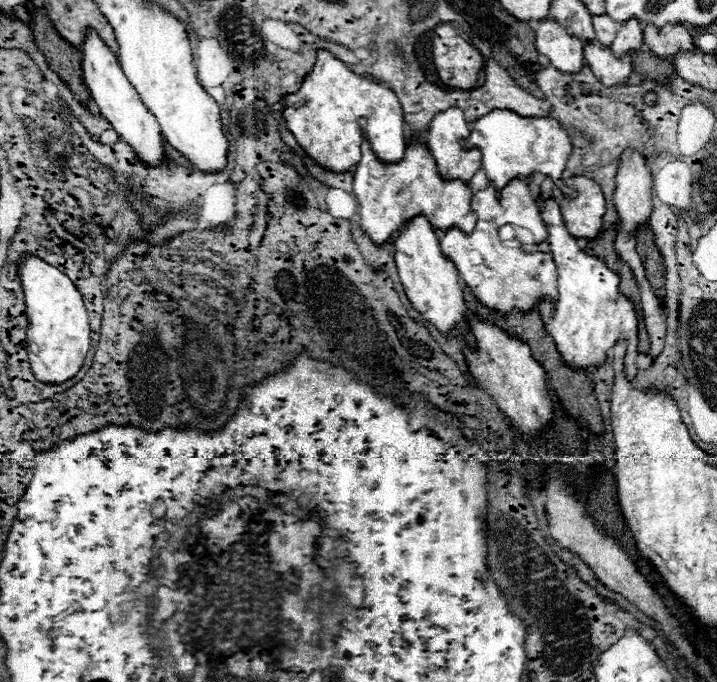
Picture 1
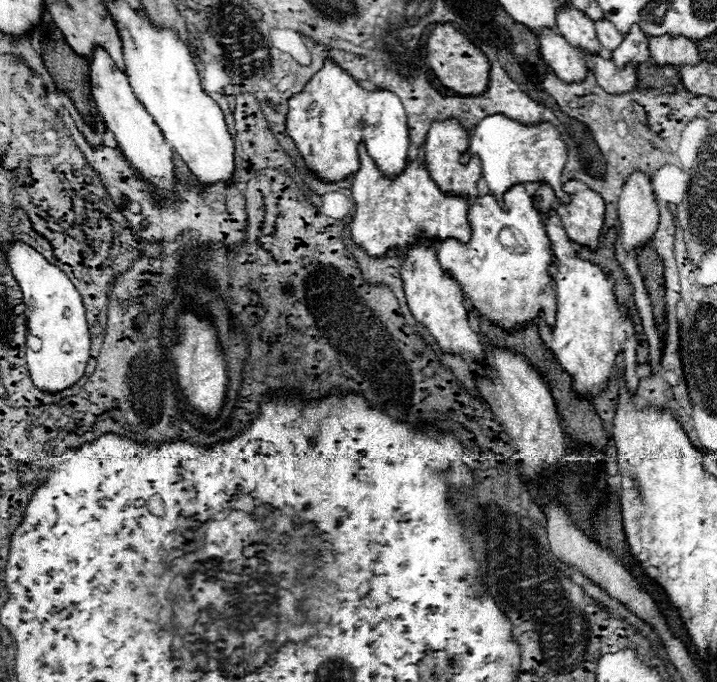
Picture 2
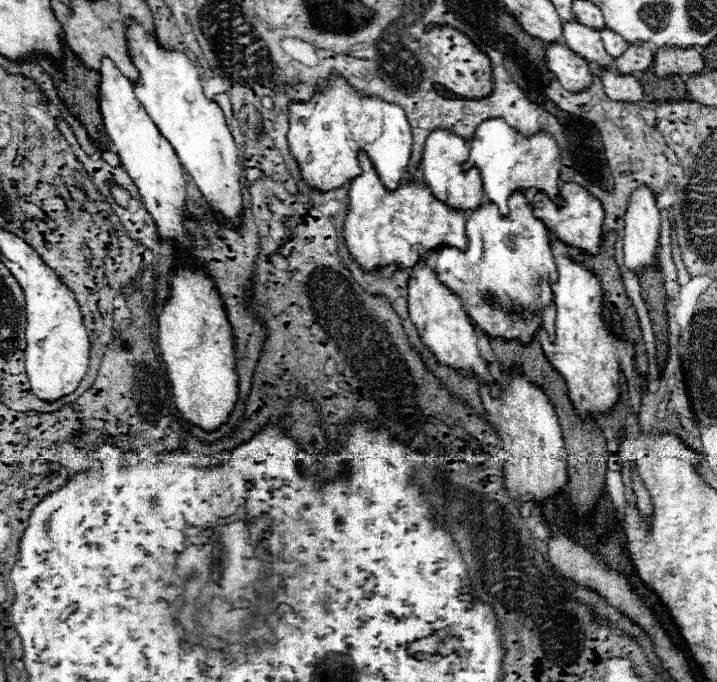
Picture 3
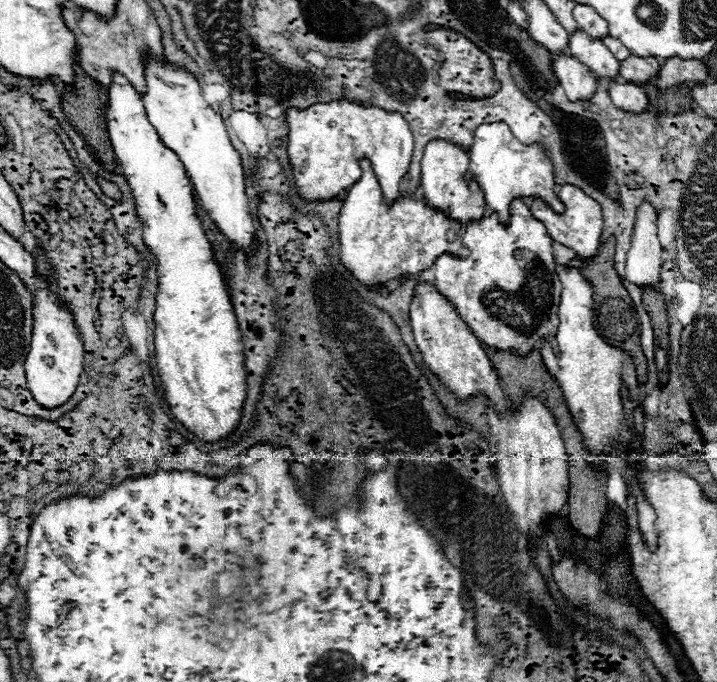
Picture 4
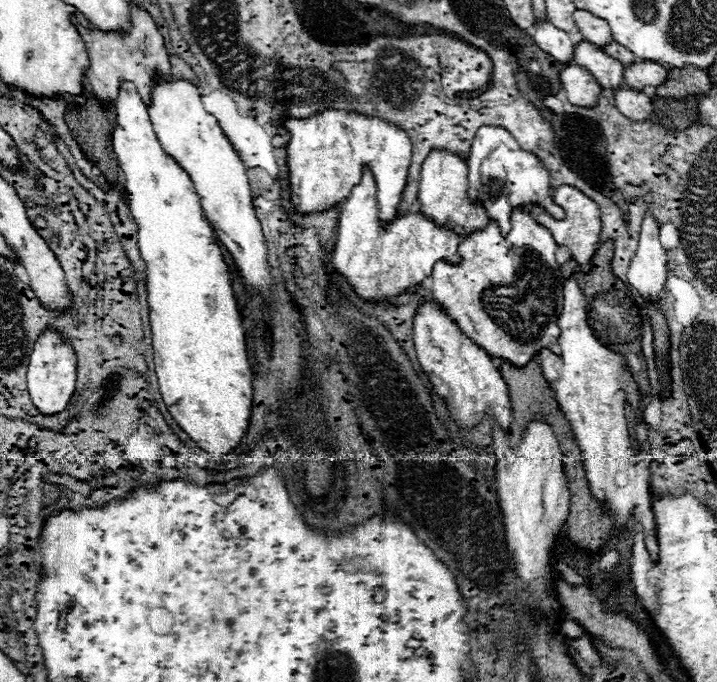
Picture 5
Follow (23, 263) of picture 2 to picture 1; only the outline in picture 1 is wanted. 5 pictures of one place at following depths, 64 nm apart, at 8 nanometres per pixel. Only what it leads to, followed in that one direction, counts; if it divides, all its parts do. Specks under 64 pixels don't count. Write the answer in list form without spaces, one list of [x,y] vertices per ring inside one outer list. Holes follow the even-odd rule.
[[[30,254],[20,264],[20,282],[26,296],[26,340],[32,370],[38,380],[62,384],[82,368],[90,348],[90,326],[82,296],[66,274]]]

